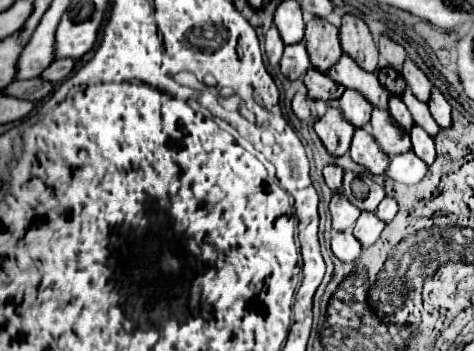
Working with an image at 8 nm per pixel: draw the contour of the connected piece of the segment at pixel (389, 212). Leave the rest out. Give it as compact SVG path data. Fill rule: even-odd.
M384 197L382 203L380 203L378 209L376 209L376 215L378 215L382 221L390 223L390 221L394 219L396 211L398 211L398 203L396 203L396 199L394 199L394 197Z

